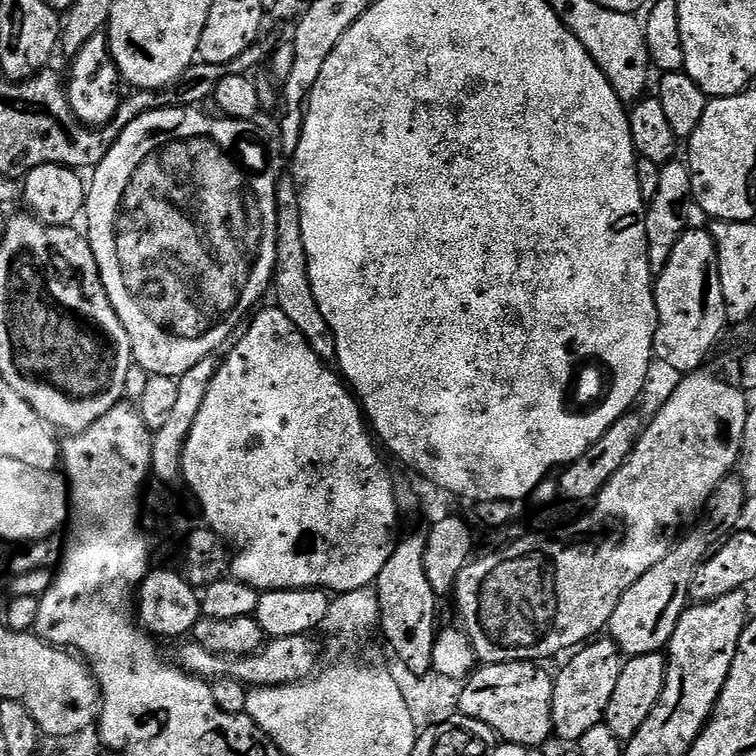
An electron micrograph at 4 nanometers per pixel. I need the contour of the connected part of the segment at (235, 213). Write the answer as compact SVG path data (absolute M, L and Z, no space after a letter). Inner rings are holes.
M199 107L163 108L142 114L110 146L110 154L91 173L86 188L86 235L98 262L100 281L110 298L110 306L118 314L126 334L130 338L132 359L153 376L180 377L190 366L202 362L202 358L213 355L216 348L223 349L229 343L228 335L241 327L240 319L257 307L260 295L269 291L272 271L276 269L276 178L270 156L264 153L264 140L251 120L233 120L219 115L207 116Z

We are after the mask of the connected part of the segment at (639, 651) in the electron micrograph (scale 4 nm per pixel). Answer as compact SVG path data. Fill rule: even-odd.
M729 475L708 501L699 520L673 545L666 558L651 567L618 602L607 631L625 657L660 652L674 634L676 623L687 607L697 564L714 541L734 527L745 504L746 489L739 475Z

